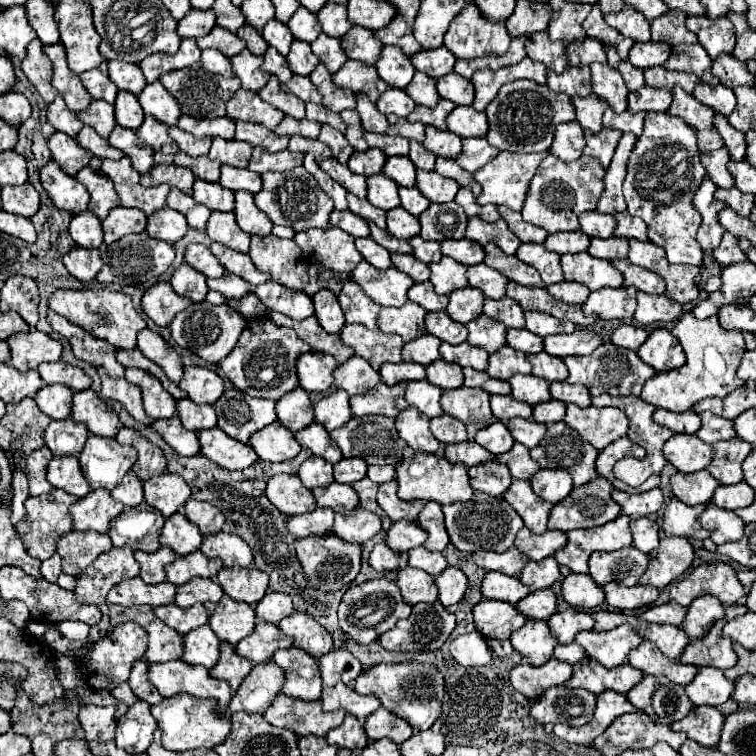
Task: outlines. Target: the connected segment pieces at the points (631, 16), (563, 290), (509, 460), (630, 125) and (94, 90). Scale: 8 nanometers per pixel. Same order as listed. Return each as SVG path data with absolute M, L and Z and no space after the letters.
M622 5L620 13L608 13L604 19L610 27L618 29L626 37L632 37L634 41L650 39L650 21L640 11L634 11L632 5Z
M562 281L562 283L554 283L550 287L546 287L548 293L564 303L578 303L582 305L586 301L586 297L590 295L590 289L586 289L580 283L570 283L570 281Z
M514 443L514 447L510 451L498 455L496 459L500 463L504 463L510 469L512 477L516 477L516 479L532 479L532 475L540 469L540 465L536 461L532 461L530 451L520 443Z
M610 107L604 113L604 127L612 127L618 131L630 131L636 137L642 133L642 123L644 123L644 115L646 113L614 113Z
M104 61L100 67L90 69L86 73L80 75L84 87L88 89L88 93L92 95L92 99L104 99L108 103L114 103L116 99L116 85L108 79L108 63Z

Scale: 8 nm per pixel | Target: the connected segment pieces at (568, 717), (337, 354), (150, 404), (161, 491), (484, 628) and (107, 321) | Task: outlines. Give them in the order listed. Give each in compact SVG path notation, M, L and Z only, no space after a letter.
M564 685L552 687L542 693L530 709L530 715L540 725L568 725L568 727L582 727L592 719L596 695L584 689L568 689Z
M270 313L270 321L274 321L276 325L292 327L296 331L296 335L312 347L312 351L330 353L338 363L344 363L348 357L354 355L352 349L348 349L348 345L344 345L340 341L340 335L324 333L324 329L320 329L320 323L316 321L314 315L304 321L296 321L296 319L290 319L282 313Z
M128 367L126 379L142 389L144 411L152 419L168 419L176 415L176 399L162 387L162 383L154 375L136 367Z
M164 473L144 483L144 499L154 509L160 509L164 517L170 517L190 499L190 487L180 475Z
M482 599L474 605L474 623L484 637L510 639L510 633L520 629L526 623L526 617L514 605Z
M58 289L48 297L48 307L68 321L80 325L88 333L92 333L98 339L106 339L116 349L134 349L136 347L136 335L146 327L146 321L140 317L140 313L134 309L132 299L124 293L104 289Z

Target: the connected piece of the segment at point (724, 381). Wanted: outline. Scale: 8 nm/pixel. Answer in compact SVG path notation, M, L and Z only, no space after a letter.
M684 313L680 321L674 325L672 335L676 335L680 345L684 347L686 365L682 365L676 371L656 373L652 379L644 383L640 399L654 407L682 413L692 409L694 403L706 397L726 397L728 393L744 385L744 381L736 377L736 369L746 351L740 331L724 331L718 325L718 317L696 319L692 313Z

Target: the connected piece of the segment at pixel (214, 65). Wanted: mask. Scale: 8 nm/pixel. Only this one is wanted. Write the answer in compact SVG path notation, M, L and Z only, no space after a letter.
M216 49L202 51L202 57L196 65L188 69L164 73L160 81L180 103L182 115L192 115L196 119L214 119L214 117L226 115L226 103L240 87L240 79L234 75L230 59Z

